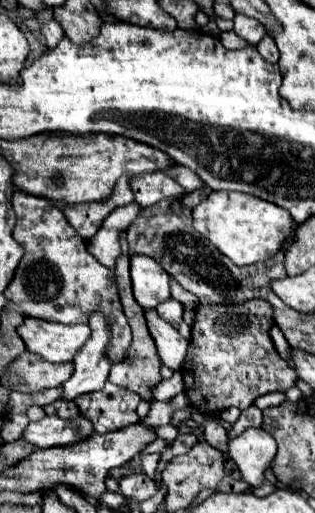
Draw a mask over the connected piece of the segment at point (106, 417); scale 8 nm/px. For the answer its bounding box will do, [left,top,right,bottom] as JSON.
[77,381,141,433]

